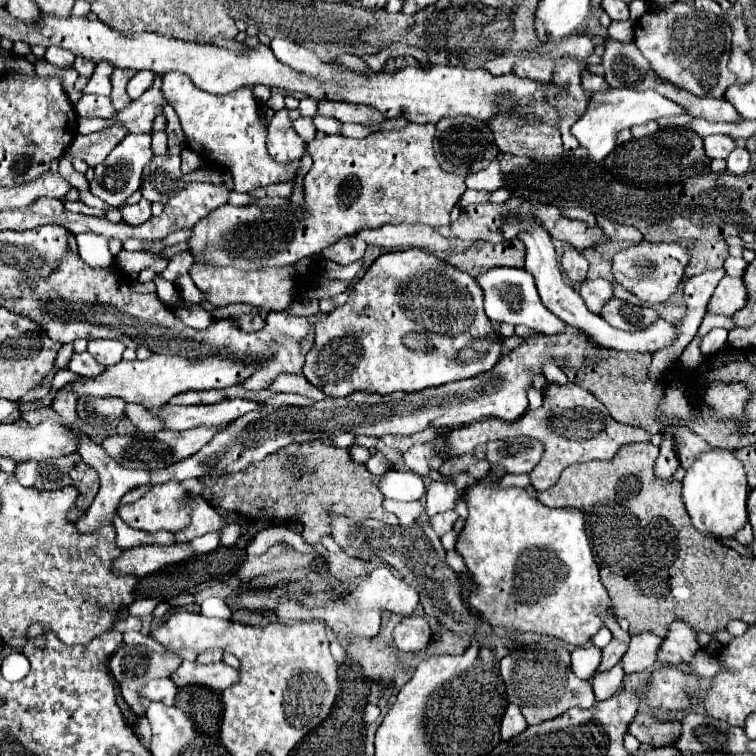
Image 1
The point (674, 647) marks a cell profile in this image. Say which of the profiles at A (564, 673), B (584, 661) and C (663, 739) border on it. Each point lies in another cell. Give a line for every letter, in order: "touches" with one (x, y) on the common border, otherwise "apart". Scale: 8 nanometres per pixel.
A: apart
B: apart
C: apart

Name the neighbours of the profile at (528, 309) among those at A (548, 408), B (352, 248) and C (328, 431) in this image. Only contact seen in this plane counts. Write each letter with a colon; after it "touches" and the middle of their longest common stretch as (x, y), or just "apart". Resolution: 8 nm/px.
A: apart
B: apart
C: touches (553, 334)

